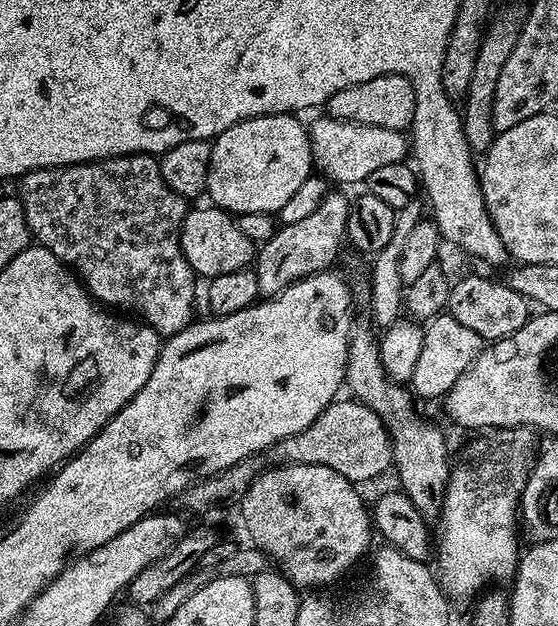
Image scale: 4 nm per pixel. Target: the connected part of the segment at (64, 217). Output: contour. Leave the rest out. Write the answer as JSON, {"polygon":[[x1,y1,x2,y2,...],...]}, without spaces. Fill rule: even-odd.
{"polygon":[[129,154,126,156,98,158,96,162,78,162,75,165,50,166,47,169,31,170,23,175,18,186,17,197,23,203,25,220,32,239,49,252,56,254,63,263,70,267,81,279,83,285,87,287,91,297,96,302,104,307,118,308,120,311,130,312,132,315,138,316,147,325,152,326,160,336,176,334,186,326,191,325,193,321,191,313,195,310,195,281,197,281,197,275,192,270,190,263,187,262,179,242,179,225,183,223,183,217,187,215,189,202,188,199,181,197,163,179,159,171,159,163,152,155]]}

